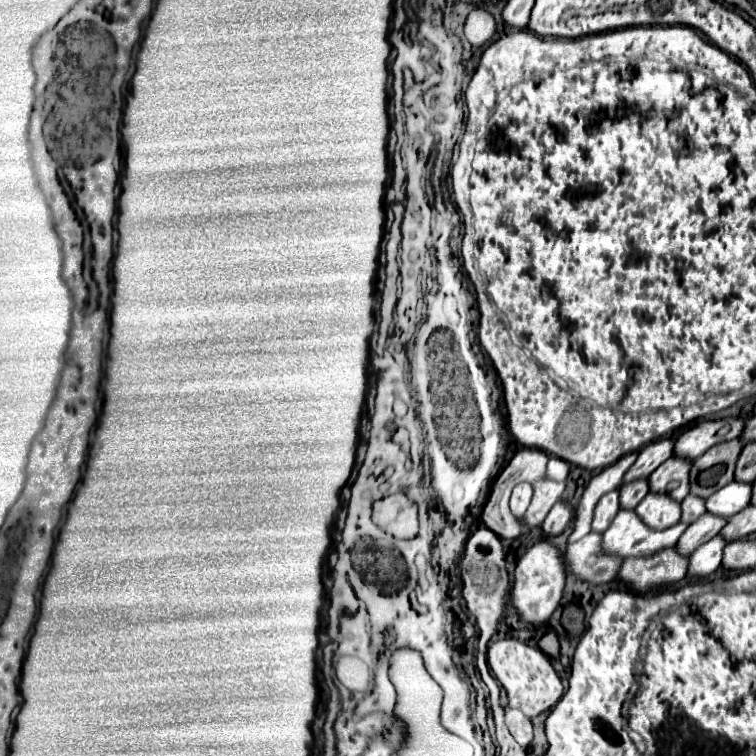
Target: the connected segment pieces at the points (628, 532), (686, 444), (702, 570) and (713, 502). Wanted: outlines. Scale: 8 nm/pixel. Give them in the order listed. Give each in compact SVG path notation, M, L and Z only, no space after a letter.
M620 510L610 528L604 532L602 548L604 552L622 558L646 556L660 552L662 548L676 546L686 528L688 526L684 526L684 522L678 522L668 530L652 530L640 522L634 510Z
M722 418L722 420L706 420L690 430L686 430L682 436L676 440L676 456L684 458L698 458L702 456L710 446L720 444L724 440L734 440L742 434L744 430L744 420L742 418Z
M722 534L714 536L712 540L708 540L702 546L698 546L692 552L690 566L688 566L688 576L700 576L700 578L704 578L704 576L712 574L714 570L718 570L726 546L728 546L728 540L722 538Z
M730 482L728 486L720 488L706 500L706 510L724 518L730 518L738 514L742 508L746 508L752 500L752 484L744 482Z

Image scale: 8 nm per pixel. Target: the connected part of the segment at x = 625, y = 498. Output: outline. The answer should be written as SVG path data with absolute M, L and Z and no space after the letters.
M638 478L636 482L620 486L620 508L634 508L650 492L648 480Z

